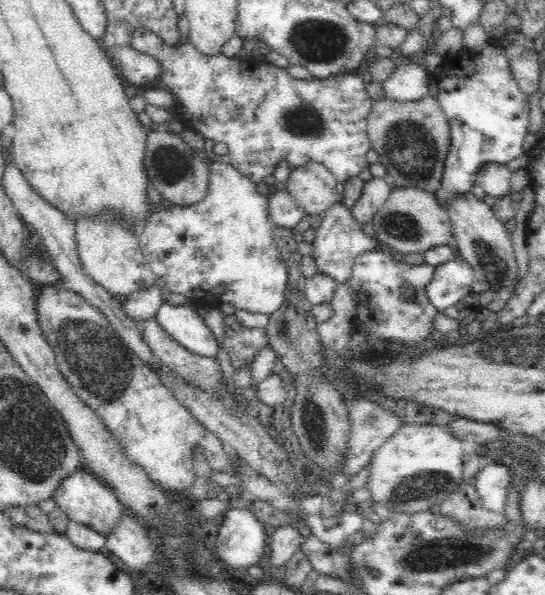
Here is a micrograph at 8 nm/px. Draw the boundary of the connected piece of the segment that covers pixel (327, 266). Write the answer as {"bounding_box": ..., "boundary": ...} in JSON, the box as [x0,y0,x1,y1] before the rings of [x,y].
{"bounding_box":[312,201,381,283],"boundary":[[[340,201],[329,207],[321,216],[322,224],[315,231],[316,238],[312,241],[312,256],[316,260],[317,271],[329,275],[337,283],[346,283],[350,279],[354,259],[363,252],[380,249],[381,243],[364,234],[361,225],[351,215],[351,209],[346,208]]]}

